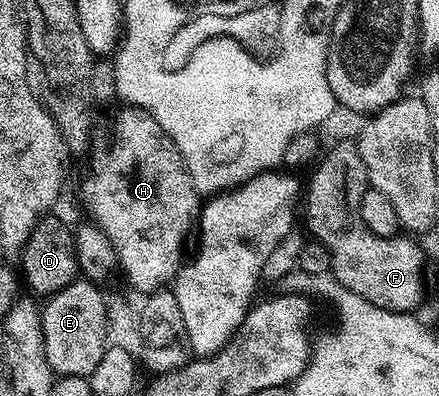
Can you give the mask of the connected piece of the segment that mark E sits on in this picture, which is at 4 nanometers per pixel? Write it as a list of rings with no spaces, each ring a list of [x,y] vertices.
[[[77,280],[70,283],[62,292],[51,295],[48,303],[43,303],[40,319],[42,320],[42,336],[46,348],[46,360],[50,364],[53,375],[82,376],[87,378],[94,372],[98,360],[102,360],[102,352],[109,347],[108,305],[106,294],[103,294],[97,283]]]

